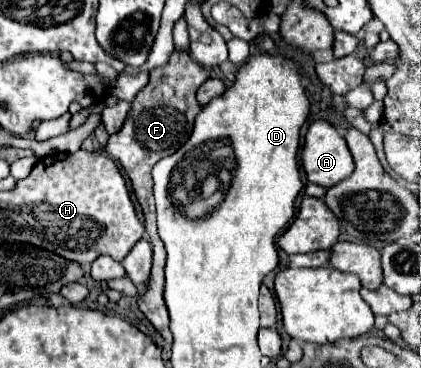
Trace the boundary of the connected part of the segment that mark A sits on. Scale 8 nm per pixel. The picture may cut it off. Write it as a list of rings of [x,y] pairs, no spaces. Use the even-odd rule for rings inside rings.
[[[314,121],[304,137],[302,167],[310,183],[334,187],[354,171],[354,159],[346,141],[326,121]]]

